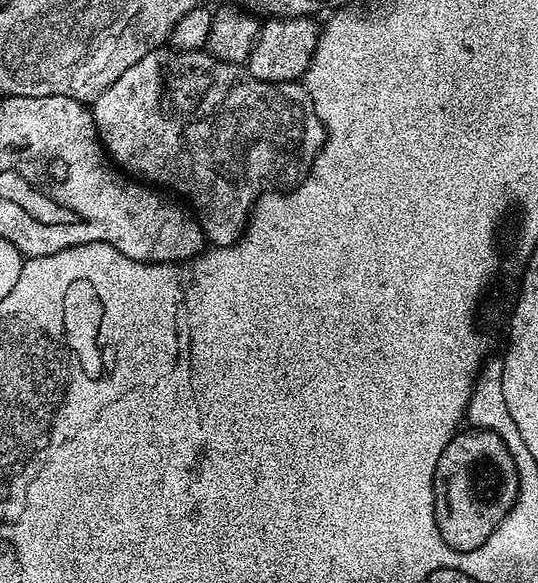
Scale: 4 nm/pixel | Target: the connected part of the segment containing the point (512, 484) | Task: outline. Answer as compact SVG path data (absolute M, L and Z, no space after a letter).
M469 427L458 431L447 442L437 464L437 473L440 480L441 477L445 480L445 490L439 493L439 505L443 510L439 524L443 539L460 553L483 547L492 533L500 529L503 519L517 502L519 473L511 451L491 430Z

